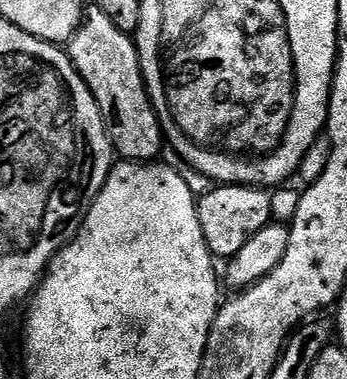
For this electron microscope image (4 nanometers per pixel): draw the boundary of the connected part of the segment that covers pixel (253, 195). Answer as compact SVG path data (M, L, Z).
M221 184L212 186L205 196L199 197L196 205L198 222L213 257L231 258L246 246L246 242L250 242L250 238L254 238L254 234L258 234L258 230L273 223L272 195L271 191L251 184Z

